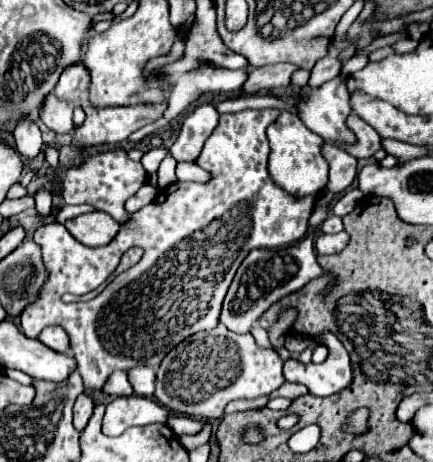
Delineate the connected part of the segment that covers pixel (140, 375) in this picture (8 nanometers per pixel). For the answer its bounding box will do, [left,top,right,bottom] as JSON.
[126,366,156,398]

